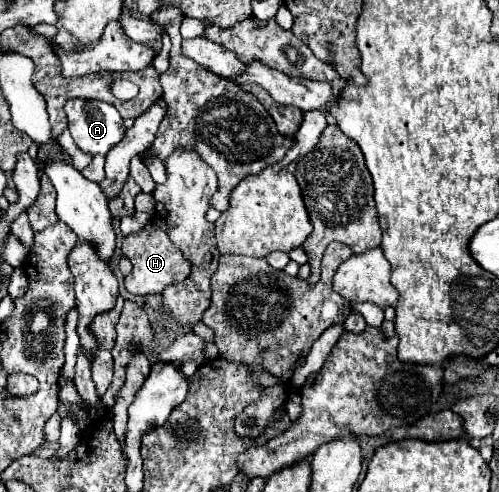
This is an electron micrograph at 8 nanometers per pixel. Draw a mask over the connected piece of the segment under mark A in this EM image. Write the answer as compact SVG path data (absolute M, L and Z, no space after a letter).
M69 99L65 103L71 137L87 153L107 153L125 135L119 111L103 101Z

